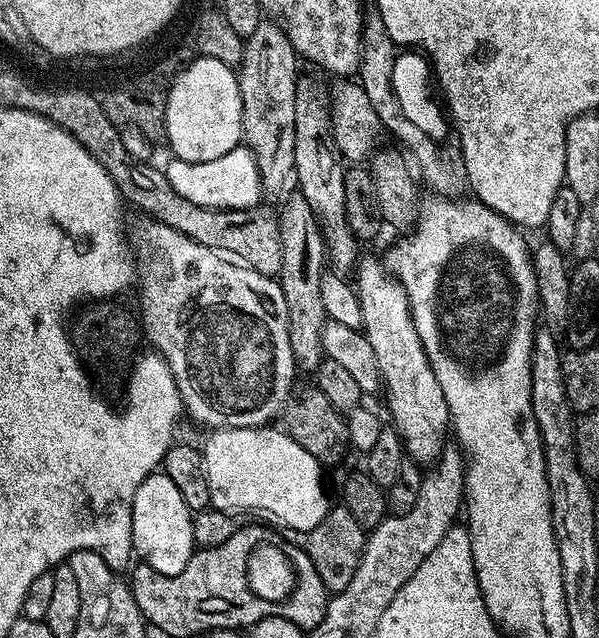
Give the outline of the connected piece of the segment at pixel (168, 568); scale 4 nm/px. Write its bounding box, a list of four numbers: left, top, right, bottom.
[132,470,197,575]

